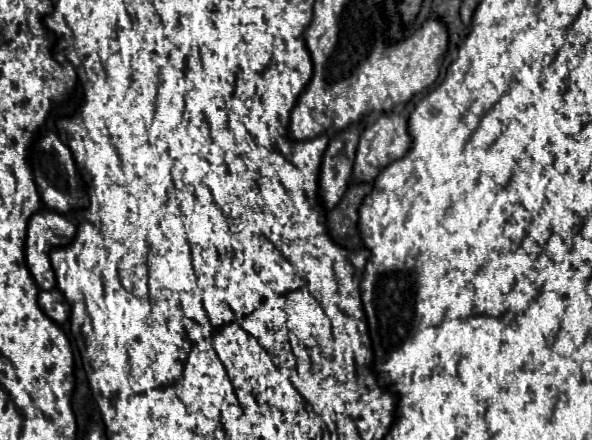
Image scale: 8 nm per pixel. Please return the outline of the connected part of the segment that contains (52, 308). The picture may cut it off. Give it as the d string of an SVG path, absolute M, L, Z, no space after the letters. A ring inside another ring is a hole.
M48 290L48 292L40 292L38 296L38 304L44 310L44 314L48 318L52 318L56 324L62 324L68 320L70 316L70 308L68 302L64 300L64 294L60 290Z

